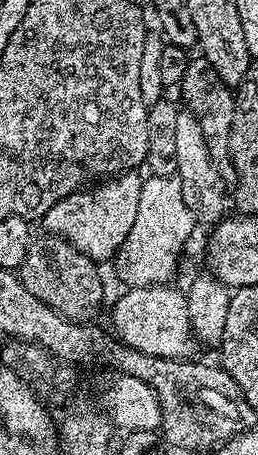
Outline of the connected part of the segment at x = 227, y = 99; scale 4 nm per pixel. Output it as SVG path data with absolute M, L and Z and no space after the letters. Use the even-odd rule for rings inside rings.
M195 56L187 64L186 71L182 74L181 105L196 118L196 124L200 124L200 132L204 132L204 144L208 144L208 156L212 156L212 164L216 164L220 180L227 184L233 184L236 180L236 168L230 159L230 137L236 134L236 127L232 124L235 97L235 91L226 86L220 76L216 76L216 68L212 68L212 64L208 64L205 58Z

